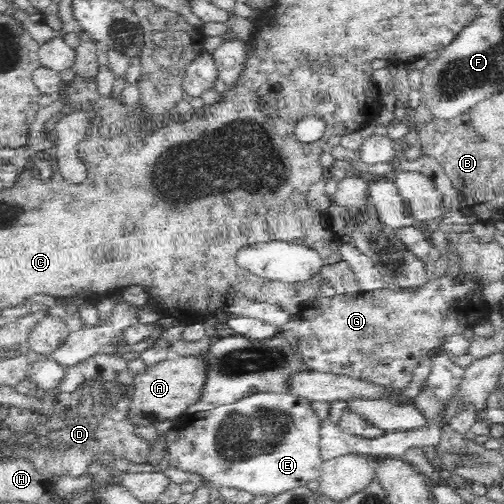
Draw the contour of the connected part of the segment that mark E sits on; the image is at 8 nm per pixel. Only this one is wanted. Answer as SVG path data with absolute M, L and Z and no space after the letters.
M263 392L245 396L242 400L237 400L234 404L225 404L209 411L200 411L196 414L184 415L182 420L175 424L167 434L166 452L168 452L168 462L177 471L196 473L208 482L212 482L218 490L220 486L230 486L230 488L238 488L252 494L277 494L282 495L284 492L299 488L307 487L310 481L317 480L323 472L323 464L325 460L320 455L320 422L322 419L314 413L312 401L307 398L296 396L295 394L284 392Z

